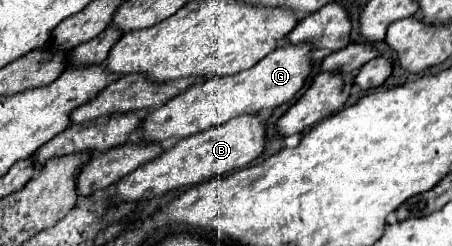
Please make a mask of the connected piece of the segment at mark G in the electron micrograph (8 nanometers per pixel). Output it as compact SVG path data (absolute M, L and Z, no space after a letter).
M288 42L270 52L250 70L242 70L230 76L216 76L180 92L168 104L146 116L146 120L138 130L140 140L166 142L170 138L186 138L206 128L224 124L230 118L276 108L296 96L296 92L304 86L310 72L312 72L312 48L308 46L308 42L302 44Z

